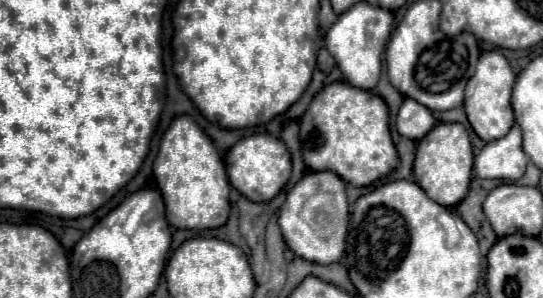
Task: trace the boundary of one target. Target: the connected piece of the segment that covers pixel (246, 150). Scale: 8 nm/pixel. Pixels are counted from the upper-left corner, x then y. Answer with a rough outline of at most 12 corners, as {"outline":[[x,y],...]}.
{"outline":[[272,134],[226,154],[230,184],[252,202],[288,182],[290,152]]}

